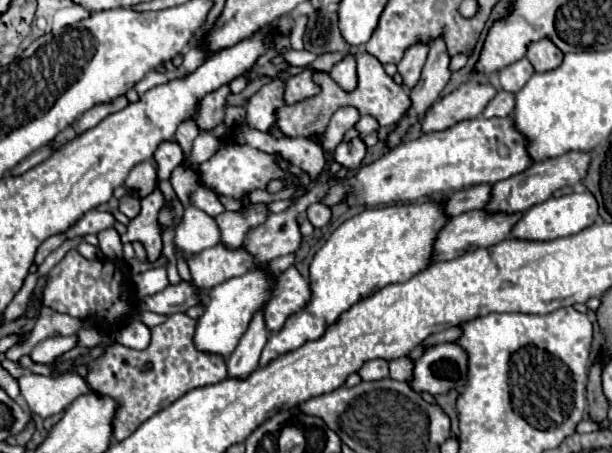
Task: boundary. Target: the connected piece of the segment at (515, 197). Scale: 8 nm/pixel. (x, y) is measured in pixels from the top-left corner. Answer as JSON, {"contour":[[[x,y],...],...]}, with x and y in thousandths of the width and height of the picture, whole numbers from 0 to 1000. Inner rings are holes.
{"contour":[[[925,336],[922,344],[889,353],[882,362],[869,362],[856,380],[804,406],[801,442],[788,464],[794,464],[797,472],[810,472],[810,468],[853,472],[863,459],[869,459],[873,450],[882,450],[882,446],[895,442],[905,419],[912,419],[918,411],[944,406],[954,393],[954,380],[961,380],[961,362],[964,362],[964,340],[951,340],[951,336]]]}

